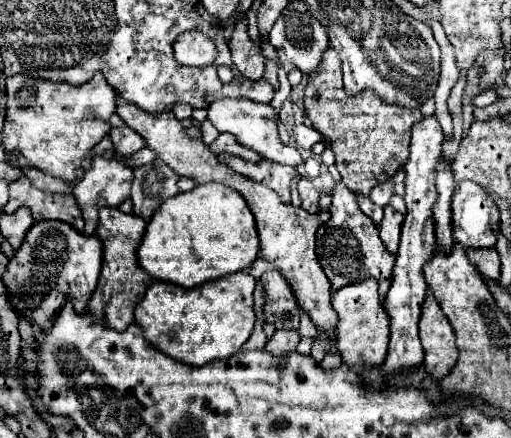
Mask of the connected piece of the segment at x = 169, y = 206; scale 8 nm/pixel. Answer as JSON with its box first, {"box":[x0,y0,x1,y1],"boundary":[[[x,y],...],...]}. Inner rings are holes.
{"box":[137,183,259,287],"boundary":[[[207,183],[167,199],[147,223],[137,247],[137,259],[151,279],[197,287],[217,277],[243,271],[259,257],[255,219],[241,195],[233,189]]]}

